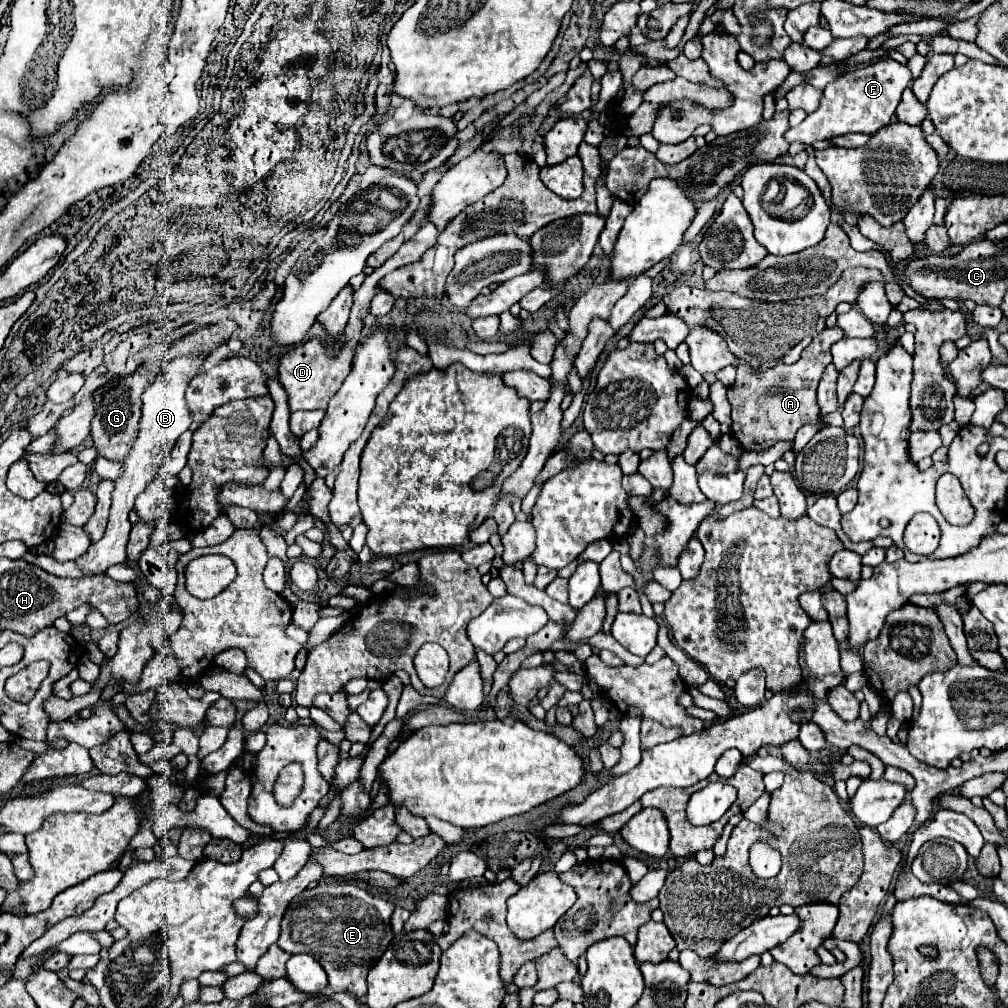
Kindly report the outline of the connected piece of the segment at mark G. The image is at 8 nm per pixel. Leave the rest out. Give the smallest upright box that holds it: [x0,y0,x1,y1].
[92,371,150,463]

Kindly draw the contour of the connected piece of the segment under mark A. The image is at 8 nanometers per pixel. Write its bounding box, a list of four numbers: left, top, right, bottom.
[728,327,844,451]

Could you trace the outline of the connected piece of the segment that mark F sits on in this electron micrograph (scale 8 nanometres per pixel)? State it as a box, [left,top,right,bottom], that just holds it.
[786,57,912,145]

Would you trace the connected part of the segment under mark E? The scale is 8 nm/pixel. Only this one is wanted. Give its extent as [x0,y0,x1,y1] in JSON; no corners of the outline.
[278,883,394,997]

